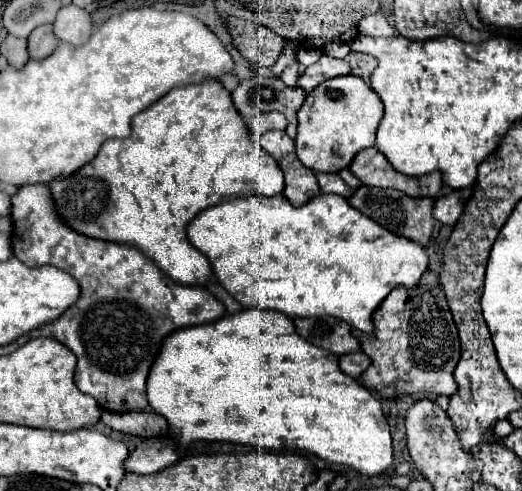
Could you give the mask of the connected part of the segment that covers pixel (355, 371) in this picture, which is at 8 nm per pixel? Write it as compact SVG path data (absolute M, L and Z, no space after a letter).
M356 351L340 357L340 369L354 379L358 379L364 373L364 369L368 369L368 365L370 365L370 357L364 351Z

